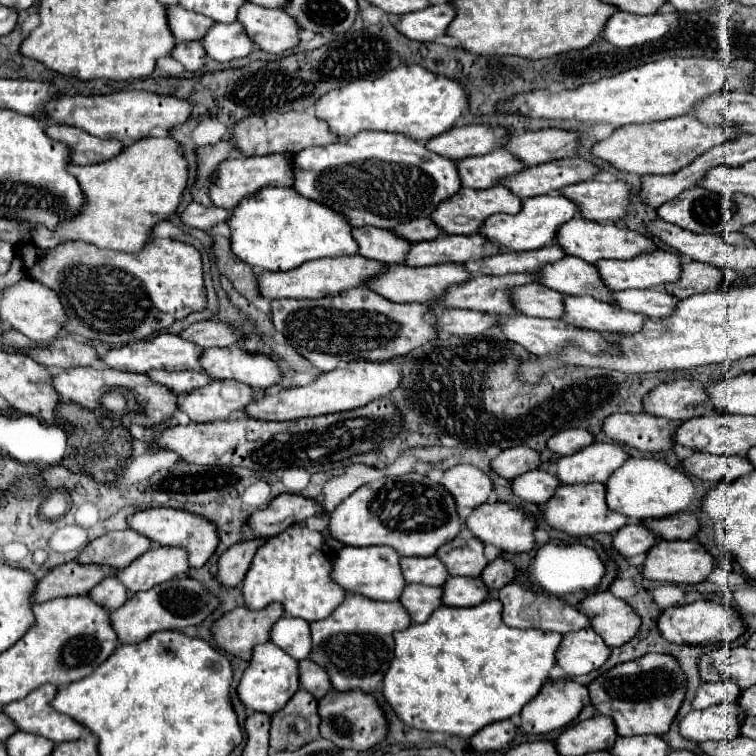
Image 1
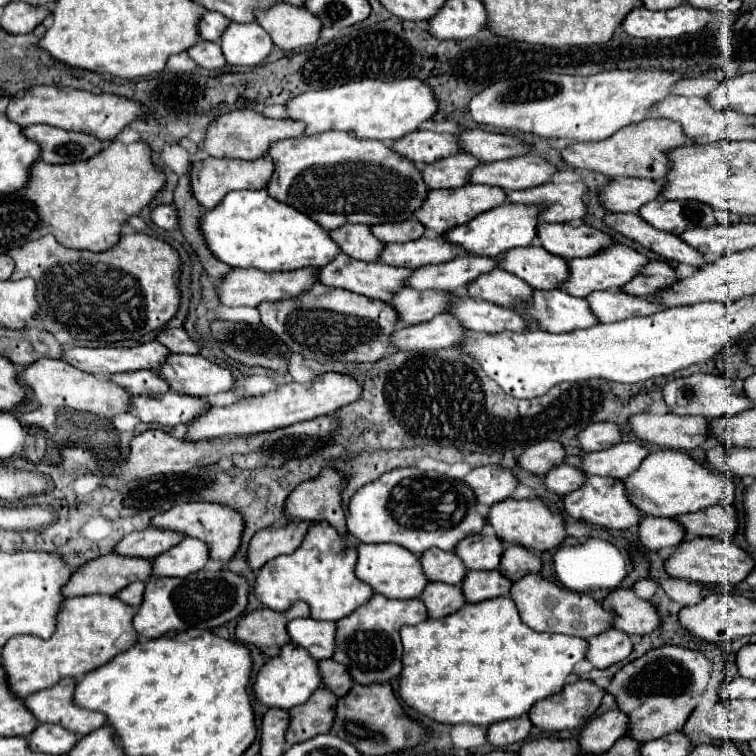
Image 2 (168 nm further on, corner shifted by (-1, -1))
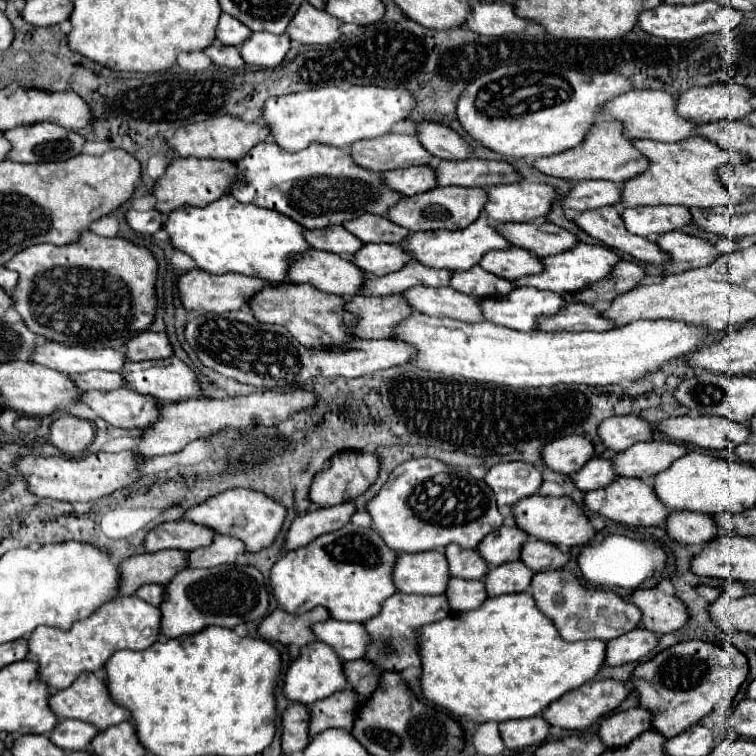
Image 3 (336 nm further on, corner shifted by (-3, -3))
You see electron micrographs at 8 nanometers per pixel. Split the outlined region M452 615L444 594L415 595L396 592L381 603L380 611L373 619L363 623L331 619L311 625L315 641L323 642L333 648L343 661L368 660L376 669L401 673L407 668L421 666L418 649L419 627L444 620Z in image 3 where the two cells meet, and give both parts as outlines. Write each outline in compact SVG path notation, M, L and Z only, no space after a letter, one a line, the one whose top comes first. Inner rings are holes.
M396 592L381 603L380 611L373 619L363 622L363 627L368 635L368 643L362 660L368 660L376 669L401 673L407 668L421 666L420 652L418 649L419 627L444 620L452 615L444 594L415 595Z
M331 619L311 625L315 641L333 648L343 661L362 659L368 643L368 635L362 623Z

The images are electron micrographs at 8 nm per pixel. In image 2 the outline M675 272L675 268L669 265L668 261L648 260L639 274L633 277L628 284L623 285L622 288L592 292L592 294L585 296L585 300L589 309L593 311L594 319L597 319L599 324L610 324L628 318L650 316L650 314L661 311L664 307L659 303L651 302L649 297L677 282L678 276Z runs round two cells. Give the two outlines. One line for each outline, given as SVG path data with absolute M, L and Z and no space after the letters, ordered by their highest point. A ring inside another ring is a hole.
M648 260L639 271L639 274L620 288L621 292L649 298L659 290L677 282L678 276L675 272L675 268L669 265L668 261Z
M603 290L587 294L585 300L599 324L610 324L641 316L650 316L664 309L649 298L632 296L618 290Z

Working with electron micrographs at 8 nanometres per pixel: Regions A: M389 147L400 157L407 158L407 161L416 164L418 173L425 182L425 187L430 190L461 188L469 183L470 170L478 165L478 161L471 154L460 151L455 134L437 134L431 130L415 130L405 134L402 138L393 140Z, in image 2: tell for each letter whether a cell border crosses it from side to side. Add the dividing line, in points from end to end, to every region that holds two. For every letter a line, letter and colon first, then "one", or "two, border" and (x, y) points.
A: two, border (459, 150), (457, 153), (449, 154), (440, 159), (416, 165)

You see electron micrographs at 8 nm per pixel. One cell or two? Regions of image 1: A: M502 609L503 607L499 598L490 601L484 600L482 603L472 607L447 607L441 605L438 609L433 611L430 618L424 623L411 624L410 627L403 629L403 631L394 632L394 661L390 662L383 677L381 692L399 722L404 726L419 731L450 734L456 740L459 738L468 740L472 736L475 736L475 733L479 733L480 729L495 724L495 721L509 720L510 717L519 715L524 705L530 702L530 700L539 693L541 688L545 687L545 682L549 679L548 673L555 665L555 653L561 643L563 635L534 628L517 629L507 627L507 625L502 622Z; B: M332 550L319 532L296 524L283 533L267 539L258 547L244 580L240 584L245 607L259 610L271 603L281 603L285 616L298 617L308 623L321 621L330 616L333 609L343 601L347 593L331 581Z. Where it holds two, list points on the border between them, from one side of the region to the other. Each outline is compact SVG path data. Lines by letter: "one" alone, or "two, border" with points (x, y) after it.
A: one
B: one

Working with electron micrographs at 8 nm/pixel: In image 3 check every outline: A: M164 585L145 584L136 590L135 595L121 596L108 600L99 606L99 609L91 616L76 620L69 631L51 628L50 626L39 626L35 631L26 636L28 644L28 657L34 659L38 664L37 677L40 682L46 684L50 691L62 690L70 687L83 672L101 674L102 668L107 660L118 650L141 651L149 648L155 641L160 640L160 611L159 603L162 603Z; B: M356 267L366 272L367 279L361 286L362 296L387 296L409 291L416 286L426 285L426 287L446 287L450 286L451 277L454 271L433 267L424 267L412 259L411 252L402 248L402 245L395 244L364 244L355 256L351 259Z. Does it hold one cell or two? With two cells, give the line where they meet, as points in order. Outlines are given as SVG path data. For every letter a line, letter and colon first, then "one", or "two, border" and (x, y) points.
A: two, border (133, 595), (145, 601), (157, 607)
B: two, border (413, 261), (385, 275), (367, 276)

